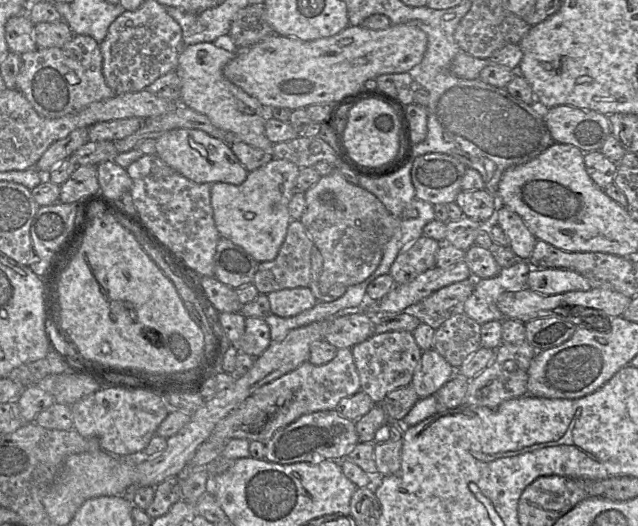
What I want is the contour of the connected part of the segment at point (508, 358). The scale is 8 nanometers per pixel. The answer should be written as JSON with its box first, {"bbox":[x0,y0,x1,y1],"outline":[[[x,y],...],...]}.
{"bbox":[464,341,537,407],"outline":[[[527,341],[504,343],[497,348],[490,364],[469,382],[464,403],[497,407],[501,403],[527,395],[528,370],[537,350]]]}

